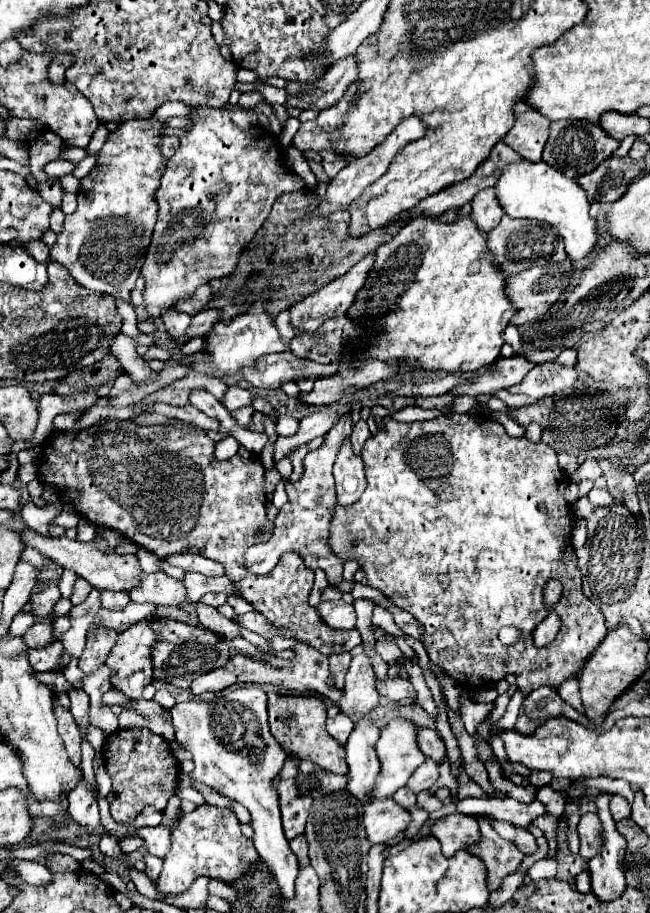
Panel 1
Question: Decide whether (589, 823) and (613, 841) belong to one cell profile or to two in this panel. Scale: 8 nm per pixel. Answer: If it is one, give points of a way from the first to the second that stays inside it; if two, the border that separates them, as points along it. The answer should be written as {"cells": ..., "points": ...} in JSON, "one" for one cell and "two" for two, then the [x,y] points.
{"cells":"two","points":[[589,860],[594,855],[596,855],[596,853],[600,850],[602,844],[602,826],[600,820],[598,819],[598,816],[595,814],[593,810]]}

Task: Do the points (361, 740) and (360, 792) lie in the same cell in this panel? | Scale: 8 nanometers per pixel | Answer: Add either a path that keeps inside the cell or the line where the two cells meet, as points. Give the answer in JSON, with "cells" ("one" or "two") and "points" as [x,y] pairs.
{"cells":"one","points":[[359,766]]}

